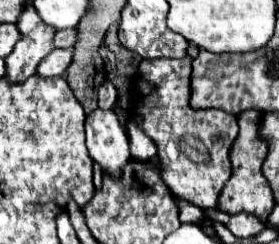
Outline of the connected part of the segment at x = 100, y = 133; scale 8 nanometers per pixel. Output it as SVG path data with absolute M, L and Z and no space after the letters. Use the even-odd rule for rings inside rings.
M93 110L85 120L89 156L101 164L101 170L113 178L121 176L121 168L129 162L127 134L115 110Z

